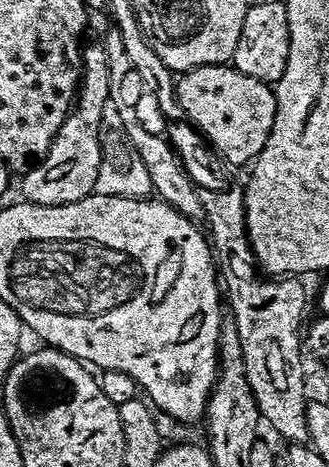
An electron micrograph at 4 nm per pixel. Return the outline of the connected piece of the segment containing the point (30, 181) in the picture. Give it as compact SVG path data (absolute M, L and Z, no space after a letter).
M101 42L86 43L81 54L81 82L79 95L72 111L63 122L57 136L49 144L45 159L34 165L20 177L21 192L26 201L43 206L74 204L93 192L95 178L103 155L101 115L110 99L108 60Z

